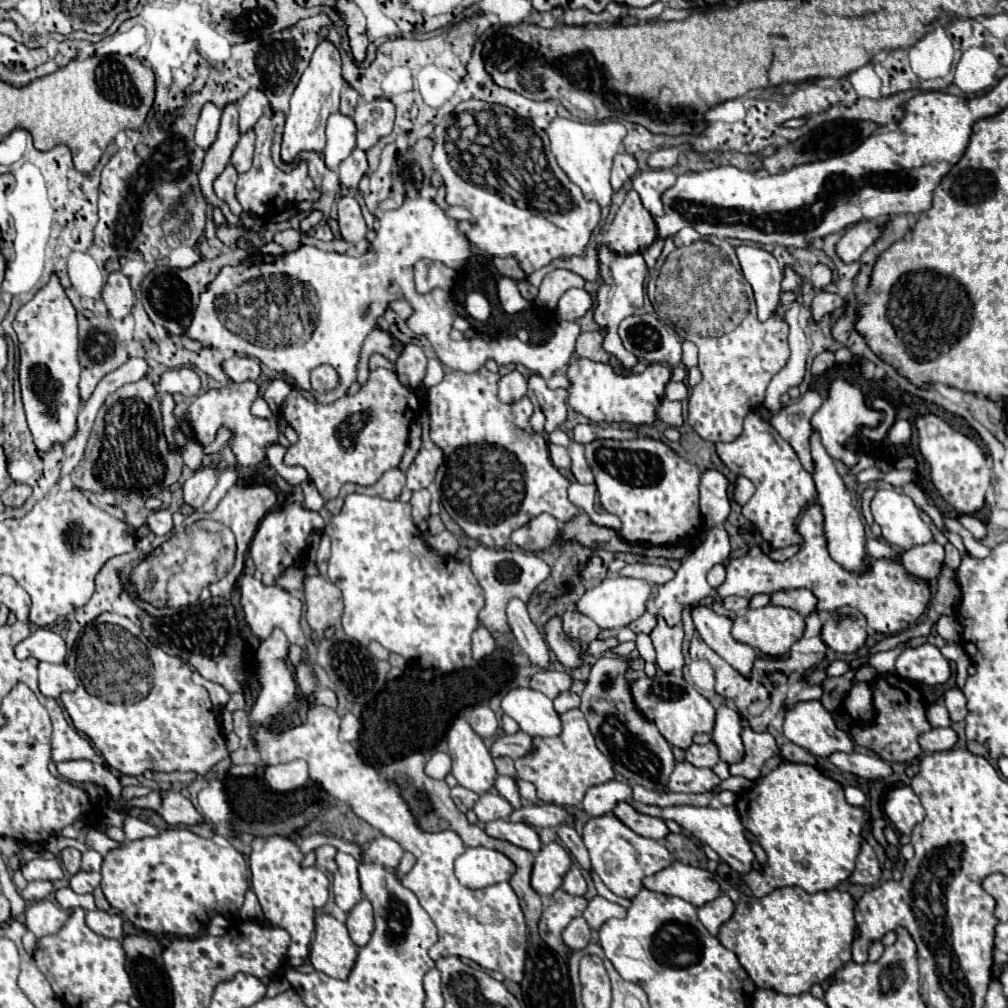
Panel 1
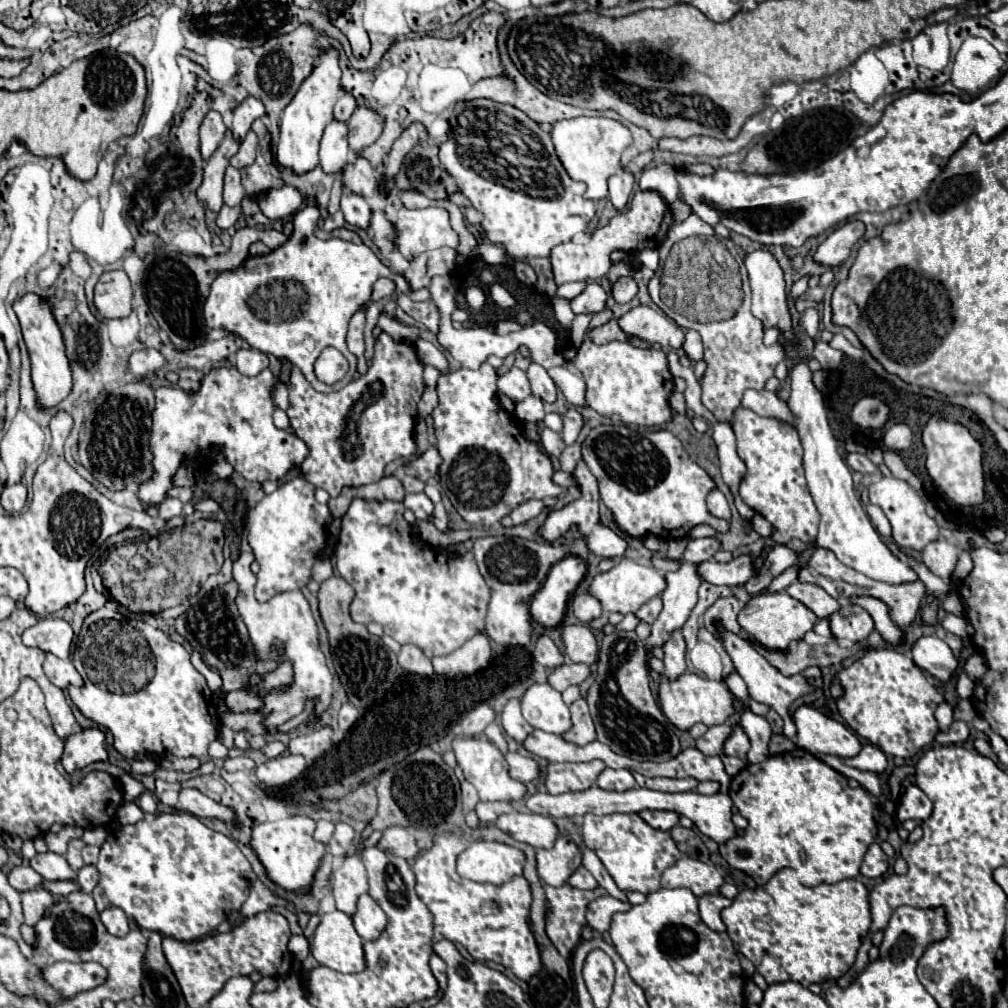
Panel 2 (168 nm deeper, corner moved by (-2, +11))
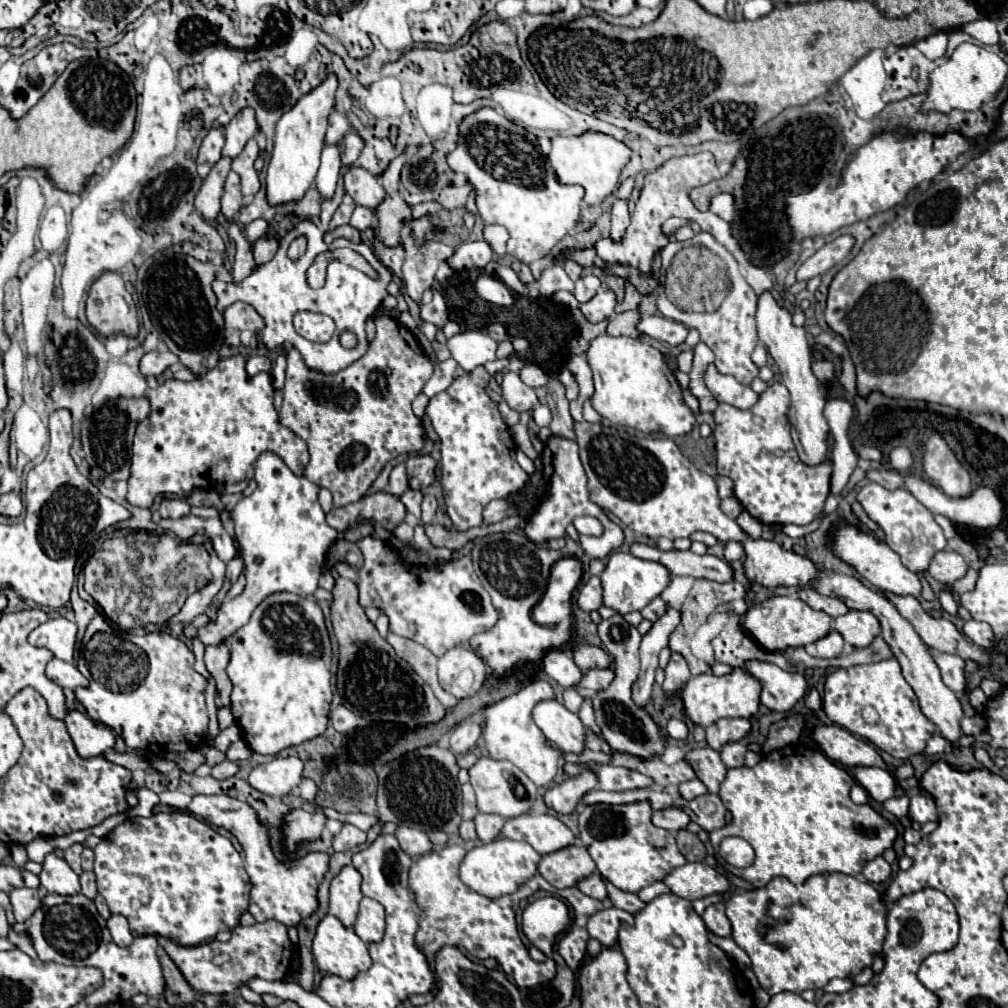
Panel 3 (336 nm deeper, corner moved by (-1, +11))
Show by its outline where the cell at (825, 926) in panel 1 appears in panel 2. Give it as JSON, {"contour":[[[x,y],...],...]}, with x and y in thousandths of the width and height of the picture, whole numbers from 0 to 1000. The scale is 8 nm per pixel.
{"contour":[[[786,862],[772,864],[756,880],[734,884],[726,894],[726,898],[716,904],[716,912],[730,943],[734,943],[740,951],[744,951],[750,957],[750,963],[762,975],[790,973],[798,979],[802,979],[804,975],[829,973],[835,967],[839,967],[847,957],[853,932],[861,926],[865,914],[861,882],[853,874],[837,872],[825,878],[815,876],[810,880],[800,880],[790,872]]]}

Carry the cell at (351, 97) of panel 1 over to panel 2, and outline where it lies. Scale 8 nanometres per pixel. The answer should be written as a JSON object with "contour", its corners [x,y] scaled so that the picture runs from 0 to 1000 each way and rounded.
{"contour":[[[341,90],[339,96],[335,98],[333,106],[331,106],[331,116],[333,116],[335,120],[345,120],[347,114],[351,112],[351,108],[353,108],[353,98],[349,98],[349,92]]]}

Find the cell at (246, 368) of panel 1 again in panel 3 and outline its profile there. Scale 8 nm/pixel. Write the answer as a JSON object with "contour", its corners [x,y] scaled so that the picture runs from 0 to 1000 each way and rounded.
{"contour":[[[253,350],[253,352],[247,352],[245,354],[245,370],[247,372],[255,372],[259,368],[269,368],[269,364],[271,364],[271,360],[263,352],[255,352]]]}

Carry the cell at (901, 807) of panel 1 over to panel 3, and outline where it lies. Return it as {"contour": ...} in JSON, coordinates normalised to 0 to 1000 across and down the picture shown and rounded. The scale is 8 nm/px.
{"contour":[[[908,789],[904,791],[904,799],[902,799],[902,811],[906,814],[912,816],[920,816],[920,814],[930,814],[930,803],[928,803],[928,795],[924,791],[918,789]]]}

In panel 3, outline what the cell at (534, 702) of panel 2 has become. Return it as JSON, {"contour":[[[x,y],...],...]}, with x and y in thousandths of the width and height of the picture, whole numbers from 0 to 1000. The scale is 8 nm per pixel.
{"contour":[[[551,693],[537,695],[529,703],[529,713],[535,719],[535,723],[541,727],[545,735],[549,735],[559,747],[572,747],[578,745],[580,739],[580,721],[576,713],[563,705],[561,699],[557,699]]]}

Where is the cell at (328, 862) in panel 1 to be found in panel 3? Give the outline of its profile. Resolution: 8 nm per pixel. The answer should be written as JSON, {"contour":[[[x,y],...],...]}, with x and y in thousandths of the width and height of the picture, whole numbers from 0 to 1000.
{"contour":[[[340,818],[340,822],[330,832],[330,842],[332,844],[344,844],[344,842],[356,840],[362,834],[364,834],[362,824],[354,822],[352,818]]]}

